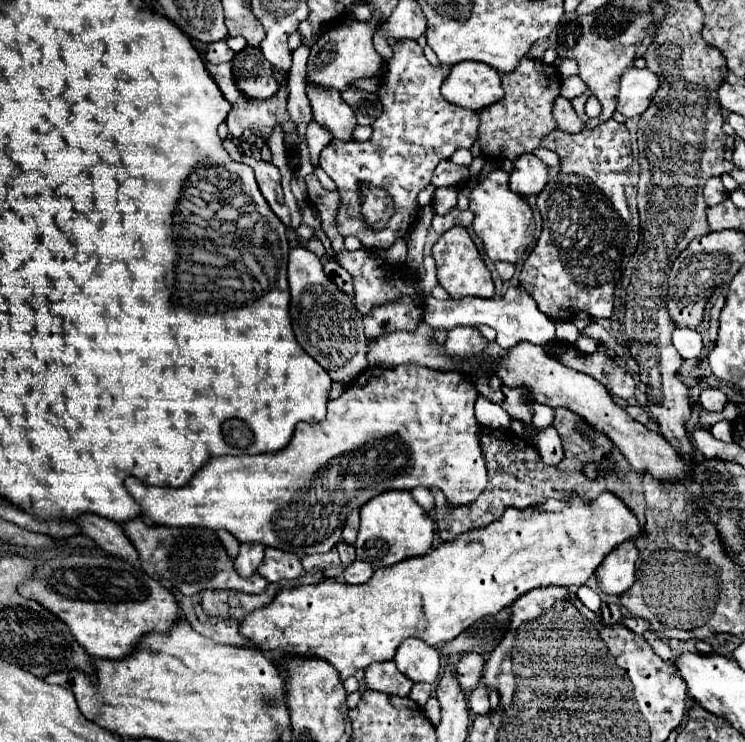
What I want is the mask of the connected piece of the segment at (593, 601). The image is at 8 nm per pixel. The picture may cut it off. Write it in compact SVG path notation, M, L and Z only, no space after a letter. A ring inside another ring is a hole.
M580 586L580 588L576 590L576 596L584 602L586 608L590 608L590 610L594 610L594 612L600 610L600 596L598 596L594 590L590 590L588 586Z

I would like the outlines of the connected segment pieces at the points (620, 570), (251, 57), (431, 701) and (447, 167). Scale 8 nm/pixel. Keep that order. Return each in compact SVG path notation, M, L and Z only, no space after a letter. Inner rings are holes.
M630 540L620 544L616 550L612 550L596 570L600 590L612 596L620 596L628 592L636 580L636 570L634 570L636 558L638 558L638 550Z
M246 46L242 52L236 54L232 64L236 84L248 98L270 98L278 92L280 84L276 82L272 66L262 56L260 48Z
M434 694L428 698L426 706L424 706L424 712L426 712L426 716L430 718L430 722L432 722L434 726L440 724L440 704L438 704L438 700L436 700Z
M444 160L436 166L434 170L434 176L432 176L432 184L436 188L440 186L454 186L454 184L460 184L460 182L466 182L470 178L470 170L466 166L458 166L450 160Z

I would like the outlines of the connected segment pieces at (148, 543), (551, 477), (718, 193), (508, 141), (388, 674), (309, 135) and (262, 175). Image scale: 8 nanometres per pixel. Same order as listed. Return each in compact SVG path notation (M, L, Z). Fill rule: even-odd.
M140 518L124 524L124 532L140 554L144 572L168 580L184 596L194 596L202 590L240 590L258 594L268 584L258 572L250 578L238 576L234 562L224 550L216 532L208 528L168 528L168 526L146 526Z
M556 408L556 418L554 418L554 428L558 428L558 434L562 438L562 446L564 446L564 460L556 466L548 466L542 462L540 454L534 450L532 444L528 444L524 438L520 438L518 434L510 432L510 430L482 430L482 450L484 450L484 458L488 464L488 486L486 490L480 494L480 498L468 506L460 506L458 510L450 510L444 502L444 494L440 490L430 490L436 498L436 524L438 524L438 534L442 540L454 540L458 534L474 530L474 528L482 528L488 526L490 522L498 520L506 508L530 508L536 504L544 504L548 498L556 498L556 500L568 500L570 496L580 496L584 502L594 500L600 492L598 492L598 480L590 482L588 478L584 478L582 474L582 466L588 462L594 462L596 466L600 466L604 462L604 454L610 454L612 450L612 442L608 442L608 438L604 438L604 434L596 434L592 430L592 438L584 438L582 434L576 434L576 430L572 430L572 424L576 426L576 422L582 422L584 418L576 418L576 414L572 414L570 410L564 408Z
M716 176L716 178L710 178L710 180L706 182L706 186L704 186L704 200L706 200L706 204L708 204L708 206L716 206L716 204L722 202L724 196L728 198L728 192L724 190L720 178L718 178L718 176Z
M522 58L514 72L504 74L502 82L506 96L480 110L480 146L486 156L516 160L526 152L534 152L544 136L556 130L552 106L556 96L560 96L560 72L556 66L544 64L542 60Z
M394 662L372 664L370 668L366 668L364 682L366 682L366 688L386 692L392 696L408 696L412 688L412 682L408 682L408 678L402 678Z
M312 120L306 130L306 140L308 140L308 150L310 150L310 160L318 162L320 152L328 146L328 142L334 140L334 136L328 134L328 130L324 130L324 126L320 126L318 122Z
M242 156L242 162L248 164L256 172L258 188L260 188L262 196L266 198L266 202L270 204L272 212L284 222L284 226L290 226L290 210L284 204L284 194L282 194L282 186L280 186L278 168L272 162L256 160L252 156Z

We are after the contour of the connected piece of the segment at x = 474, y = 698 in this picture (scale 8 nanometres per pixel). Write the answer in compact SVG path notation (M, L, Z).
M478 686L476 690L472 690L468 702L470 702L470 710L474 714L488 714L490 712L490 702L488 702L488 694L490 690L486 686Z

